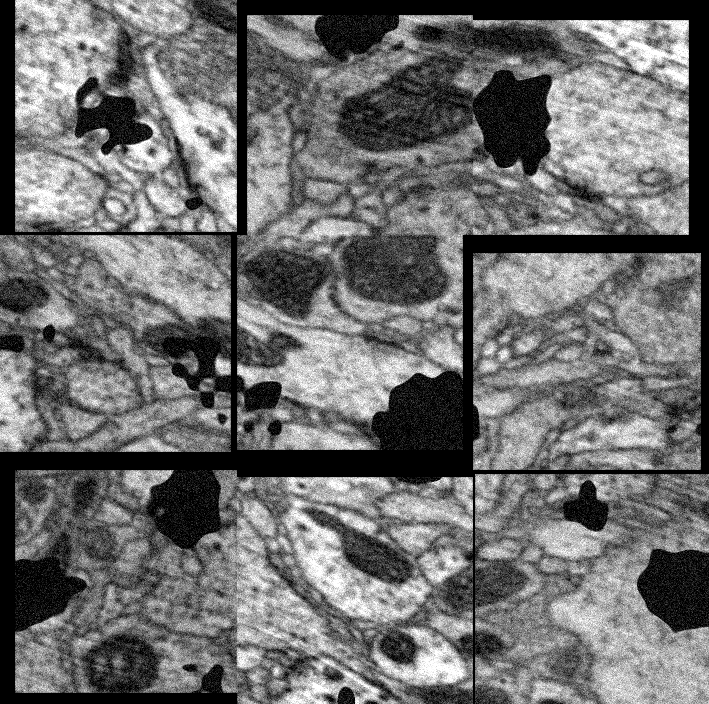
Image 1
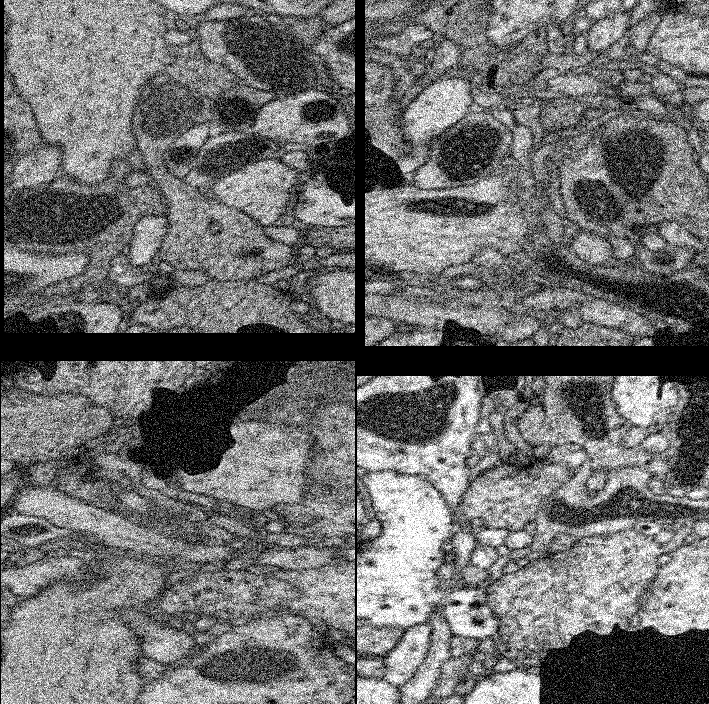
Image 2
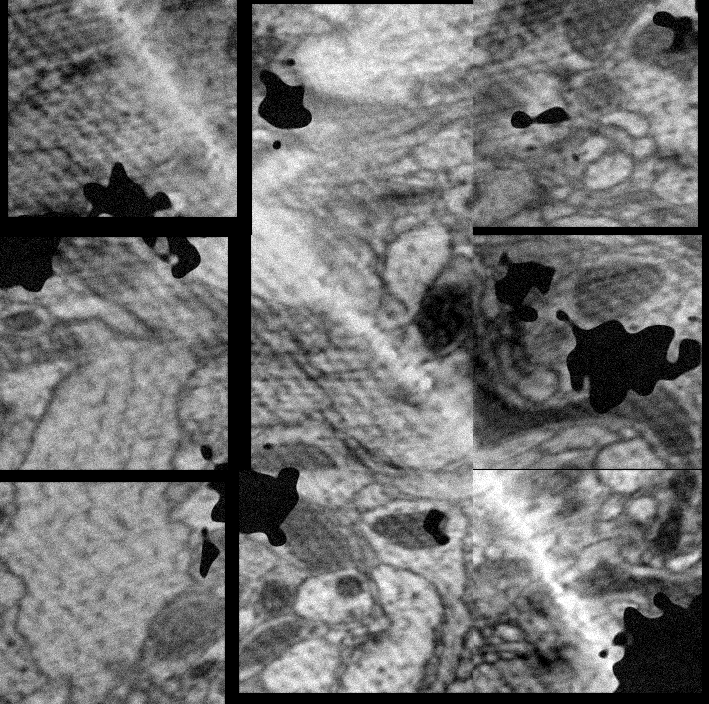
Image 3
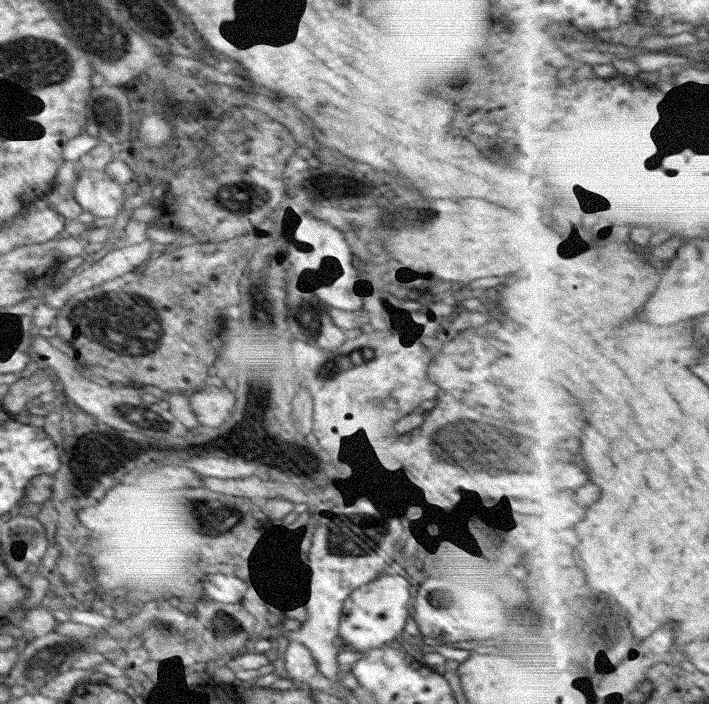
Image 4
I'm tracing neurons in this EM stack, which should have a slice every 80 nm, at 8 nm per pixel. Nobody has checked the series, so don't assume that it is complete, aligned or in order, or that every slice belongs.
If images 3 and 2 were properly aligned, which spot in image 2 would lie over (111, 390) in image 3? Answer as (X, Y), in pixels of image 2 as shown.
(97, 581)

